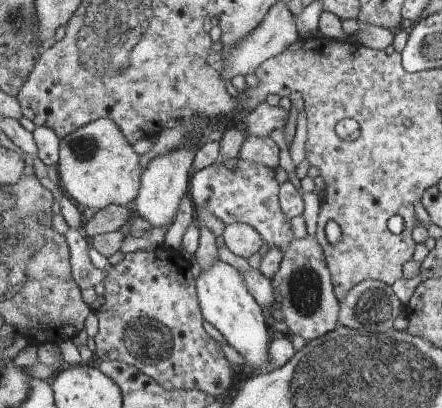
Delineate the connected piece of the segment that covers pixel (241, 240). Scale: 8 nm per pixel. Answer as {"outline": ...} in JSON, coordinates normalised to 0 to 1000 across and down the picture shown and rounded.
{"outline":[[[554,547],[509,551],[502,576],[514,608],[527,623],[557,635],[579,623],[595,603],[597,588],[590,576],[570,554]]]}

